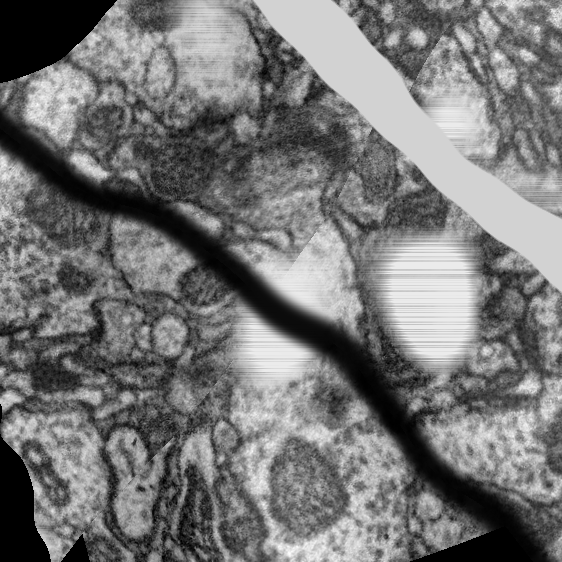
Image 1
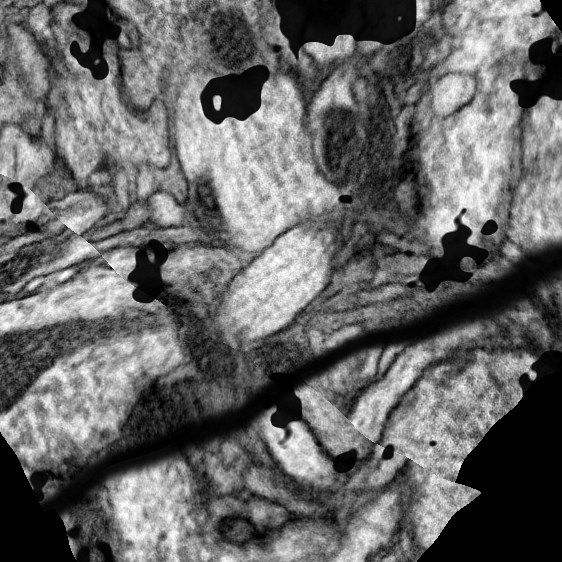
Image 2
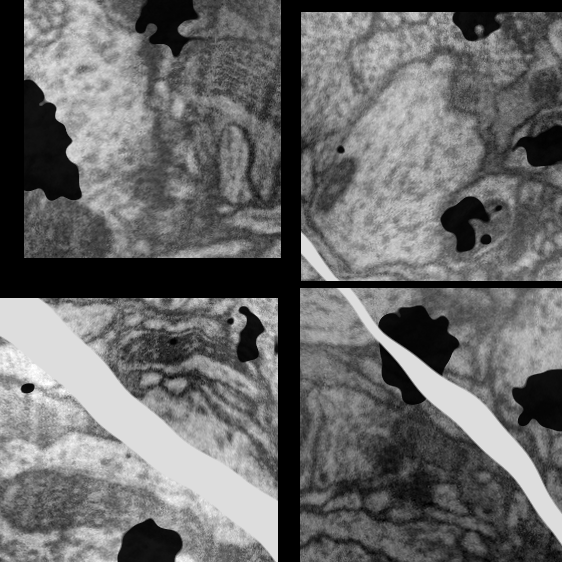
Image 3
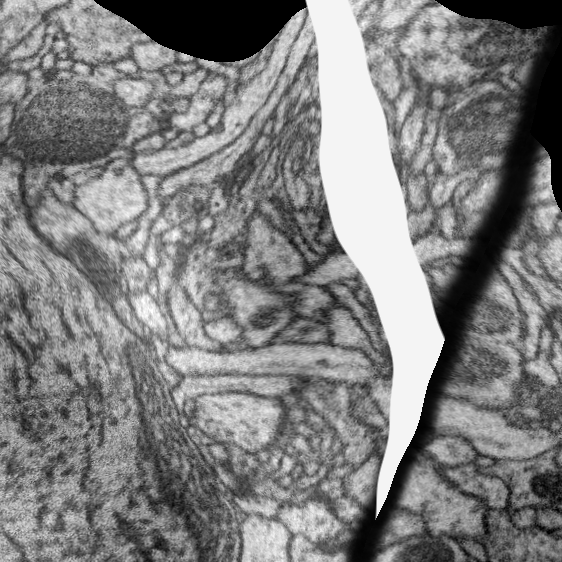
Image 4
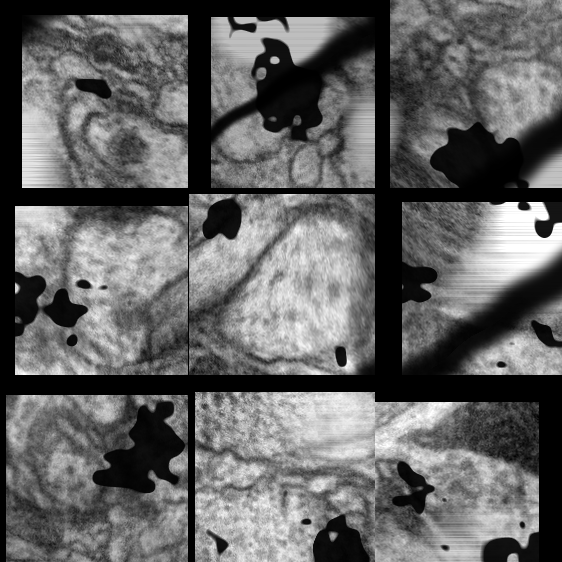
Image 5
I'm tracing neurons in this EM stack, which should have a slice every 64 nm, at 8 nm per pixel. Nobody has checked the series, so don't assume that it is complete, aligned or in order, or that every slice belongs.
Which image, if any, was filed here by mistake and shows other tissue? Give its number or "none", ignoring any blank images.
4

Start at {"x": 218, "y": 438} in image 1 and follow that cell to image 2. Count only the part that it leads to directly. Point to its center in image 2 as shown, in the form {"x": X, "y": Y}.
{"x": 58, "y": 277}

